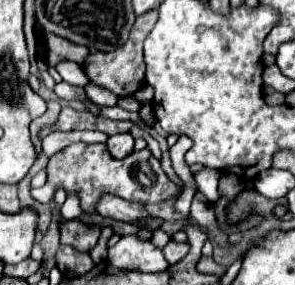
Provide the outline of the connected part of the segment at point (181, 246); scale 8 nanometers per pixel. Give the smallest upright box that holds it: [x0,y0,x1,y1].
[162,240,190,264]

